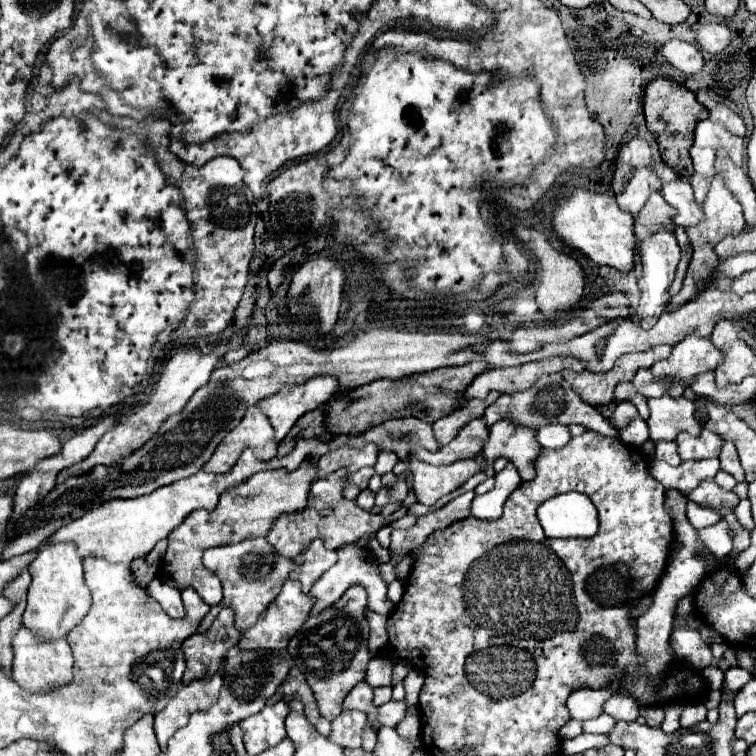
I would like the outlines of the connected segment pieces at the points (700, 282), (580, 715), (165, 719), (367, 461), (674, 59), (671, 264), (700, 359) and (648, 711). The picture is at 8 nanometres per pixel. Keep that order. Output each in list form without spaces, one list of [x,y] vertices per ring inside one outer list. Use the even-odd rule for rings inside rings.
[[[716,177],[712,181],[712,187],[708,191],[708,197],[706,197],[706,203],[702,205],[704,209],[704,215],[706,219],[702,223],[698,223],[696,227],[690,227],[686,229],[688,237],[690,237],[690,243],[694,247],[694,253],[692,253],[692,261],[690,261],[690,267],[688,267],[688,273],[686,273],[686,279],[684,279],[684,287],[678,295],[672,297],[672,303],[670,303],[670,311],[678,311],[686,301],[690,301],[698,291],[706,289],[710,285],[710,273],[718,267],[720,259],[718,255],[714,253],[714,247],[718,241],[722,241],[726,235],[738,235],[744,231],[744,215],[742,215],[742,207],[738,205],[738,201],[730,195],[730,191],[726,189],[722,177]]]
[[[614,685],[604,687],[604,689],[578,689],[568,697],[568,711],[572,719],[578,721],[588,721],[596,719],[598,715],[604,713],[604,703],[610,699],[614,693]]]
[[[204,677],[200,681],[190,681],[188,685],[180,685],[178,695],[170,699],[168,707],[160,711],[154,719],[154,731],[160,747],[188,723],[190,715],[196,711],[208,711],[208,707],[218,699],[222,687],[222,677]]]
[[[368,443],[366,449],[352,449],[352,447],[340,447],[336,451],[330,451],[328,455],[320,457],[318,469],[320,473],[332,473],[336,469],[346,469],[348,475],[356,473],[362,467],[374,467],[378,457],[378,447],[374,443]]]
[[[674,39],[674,41],[668,41],[666,45],[662,45],[662,53],[676,69],[680,69],[688,75],[694,75],[704,67],[702,51],[692,43]]]
[[[664,229],[640,243],[640,263],[642,263],[644,271],[642,271],[642,279],[638,281],[638,285],[642,289],[642,297],[636,307],[636,315],[640,319],[638,325],[642,329],[650,329],[656,323],[656,319],[666,311],[666,305],[670,303],[668,289],[674,281],[674,271],[676,271],[678,261],[680,261],[680,247],[676,243],[676,237]]]
[[[686,337],[672,349],[670,357],[654,363],[650,369],[658,381],[668,383],[666,395],[678,399],[700,373],[714,371],[720,363],[722,351],[718,351],[710,339]]]
[[[642,707],[642,715],[646,717],[646,723],[652,727],[660,727],[664,721],[664,709],[662,707]]]

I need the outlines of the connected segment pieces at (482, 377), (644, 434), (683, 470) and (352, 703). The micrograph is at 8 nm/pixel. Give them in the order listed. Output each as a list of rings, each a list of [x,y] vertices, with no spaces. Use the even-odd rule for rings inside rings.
[[[552,357],[536,363],[526,363],[518,367],[508,367],[508,369],[488,369],[480,373],[462,395],[466,395],[464,403],[470,399],[486,399],[488,391],[498,391],[498,393],[518,393],[528,387],[532,387],[538,379],[538,375],[548,375],[548,373],[560,373],[562,369],[570,369],[574,373],[584,371],[584,365],[578,359],[572,357]]]
[[[634,419],[628,427],[620,429],[620,441],[626,445],[634,445],[640,447],[644,441],[648,439],[648,425],[644,419]]]
[[[704,459],[704,461],[686,461],[678,467],[668,465],[666,461],[650,461],[650,475],[660,481],[666,489],[678,489],[684,495],[688,495],[694,487],[698,487],[702,481],[712,481],[718,473],[720,463],[718,459]]]
[[[362,681],[354,687],[354,691],[350,691],[344,699],[344,709],[358,709],[358,711],[364,711],[370,719],[370,723],[374,725],[374,729],[378,729],[378,723],[376,723],[376,707],[372,705],[372,687]]]

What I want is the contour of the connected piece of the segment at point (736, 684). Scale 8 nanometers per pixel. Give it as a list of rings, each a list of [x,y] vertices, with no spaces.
[[[730,667],[728,671],[726,671],[726,679],[724,679],[724,685],[728,687],[728,691],[730,691],[730,695],[734,697],[748,681],[752,679],[752,675],[750,675],[750,671],[746,671],[746,669],[742,669],[742,667]]]

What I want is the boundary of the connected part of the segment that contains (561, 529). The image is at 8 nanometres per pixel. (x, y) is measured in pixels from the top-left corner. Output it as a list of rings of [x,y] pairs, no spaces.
[[[582,493],[548,499],[537,509],[548,537],[592,537],[598,531],[598,511]]]

